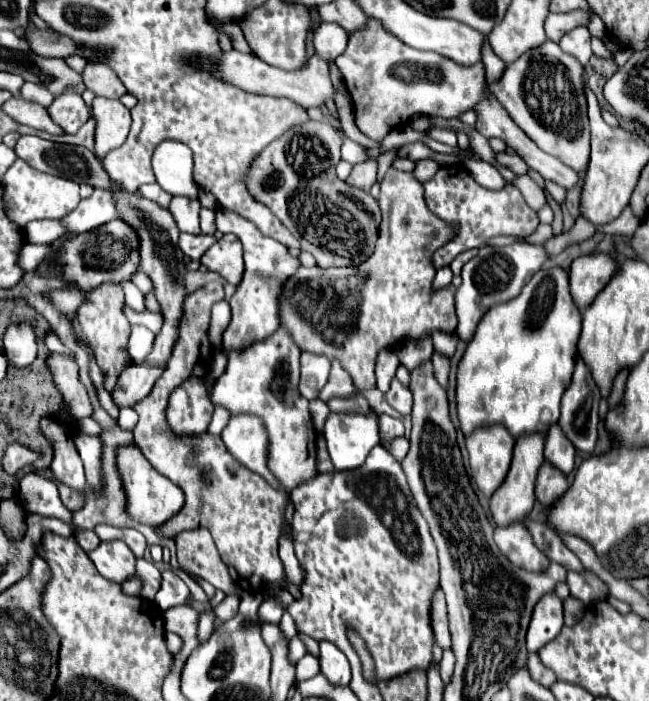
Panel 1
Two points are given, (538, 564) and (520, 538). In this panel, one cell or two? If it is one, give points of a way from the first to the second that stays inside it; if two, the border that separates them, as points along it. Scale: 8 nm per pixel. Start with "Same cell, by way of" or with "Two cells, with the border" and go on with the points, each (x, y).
Same cell, by way of (531, 550)

